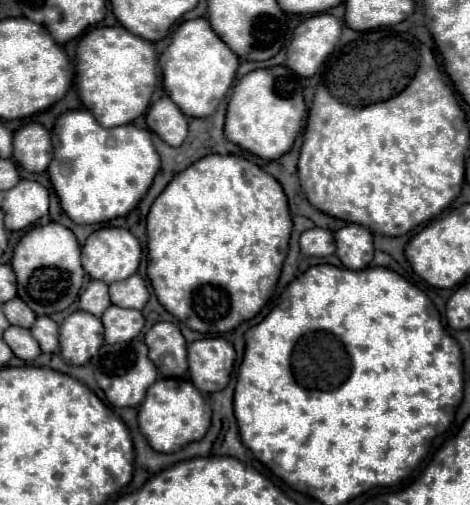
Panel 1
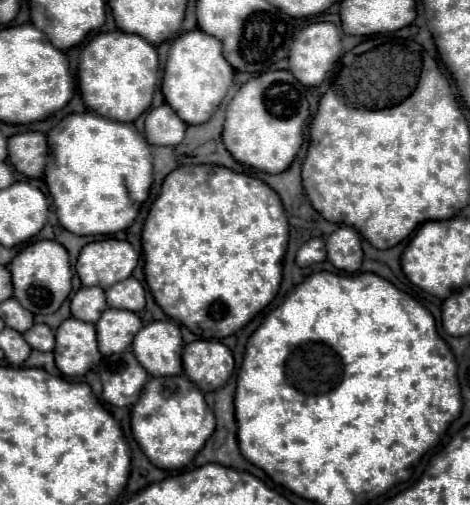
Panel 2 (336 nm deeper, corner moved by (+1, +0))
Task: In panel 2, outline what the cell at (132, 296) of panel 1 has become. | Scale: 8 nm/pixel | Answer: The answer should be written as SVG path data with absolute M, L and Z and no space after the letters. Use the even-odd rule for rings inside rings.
M126 278L106 290L108 306L140 312L144 308L144 288L136 278Z

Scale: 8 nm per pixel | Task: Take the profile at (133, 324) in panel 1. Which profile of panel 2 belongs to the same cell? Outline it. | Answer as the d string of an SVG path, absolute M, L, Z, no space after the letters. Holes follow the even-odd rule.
M106 308L102 318L96 322L98 348L104 356L112 356L130 348L136 332L142 328L140 318L134 312Z

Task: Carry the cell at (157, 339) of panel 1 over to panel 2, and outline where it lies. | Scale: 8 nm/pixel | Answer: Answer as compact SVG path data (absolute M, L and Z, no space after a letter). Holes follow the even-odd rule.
M172 320L146 324L134 336L132 352L150 376L176 376L182 372L182 336Z

